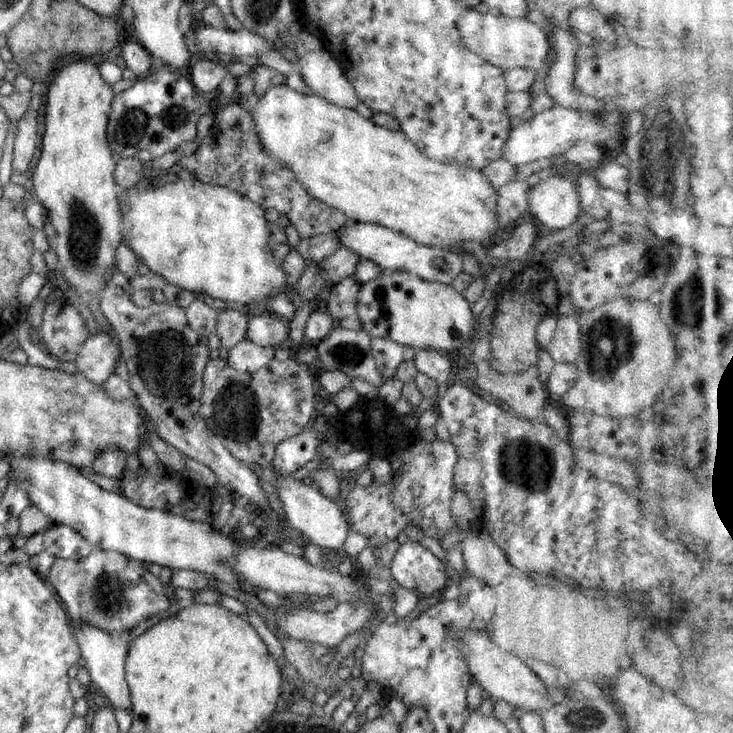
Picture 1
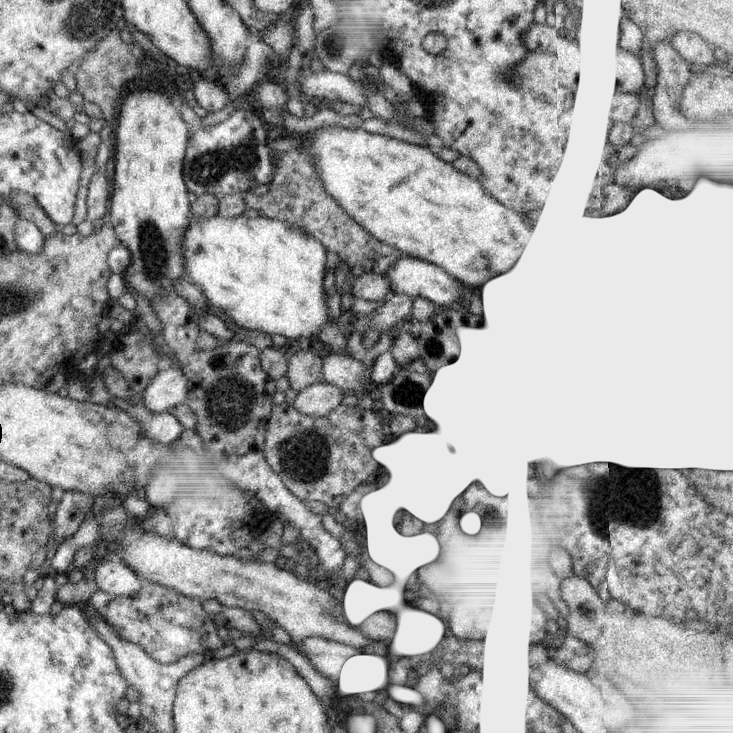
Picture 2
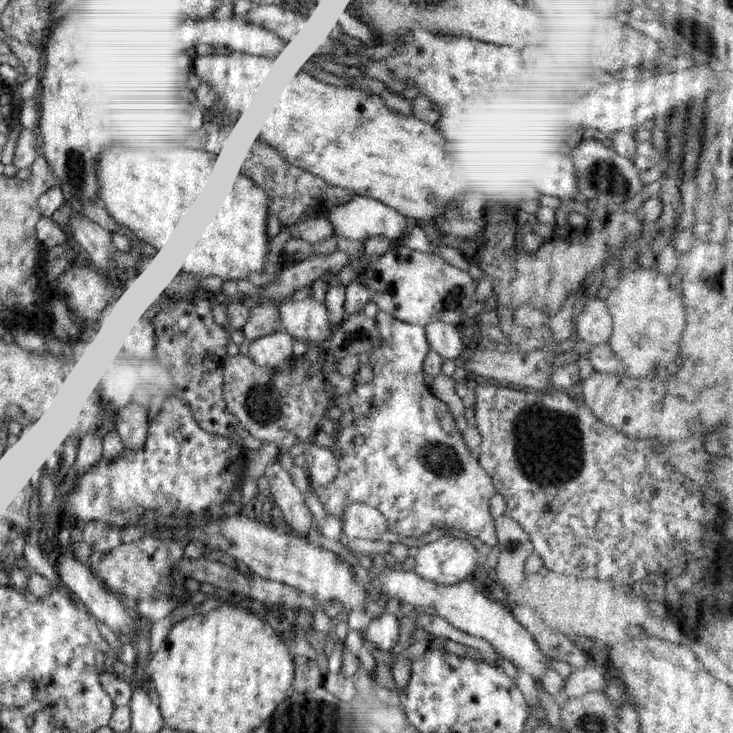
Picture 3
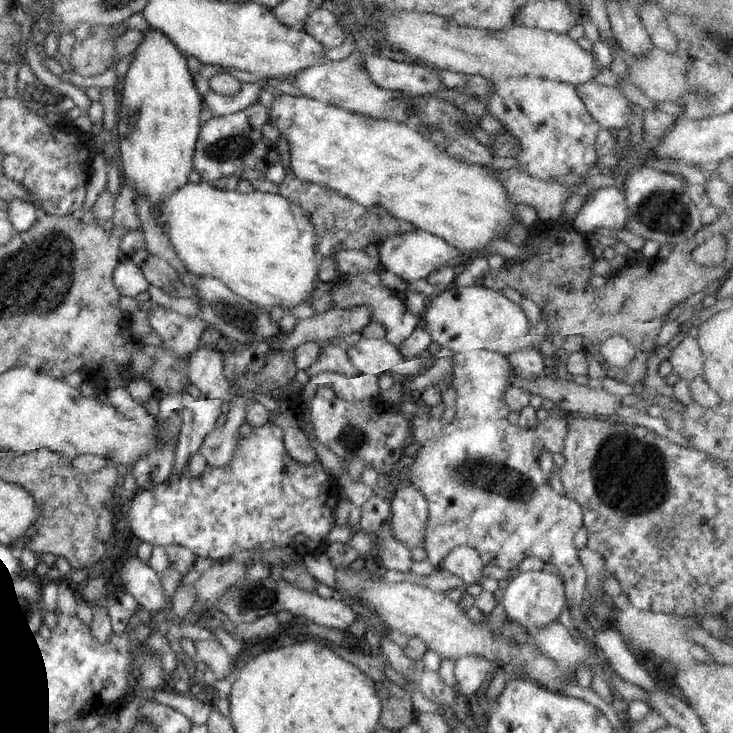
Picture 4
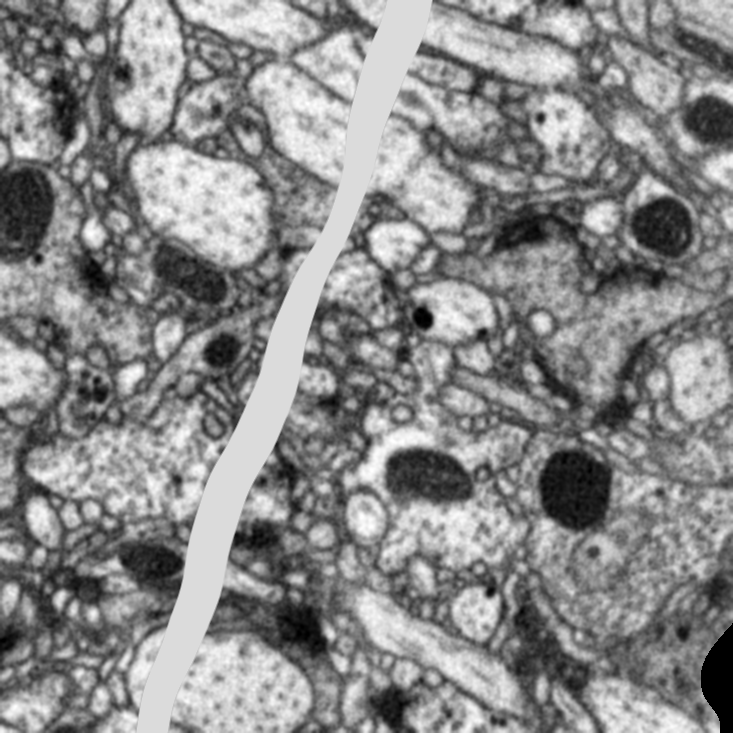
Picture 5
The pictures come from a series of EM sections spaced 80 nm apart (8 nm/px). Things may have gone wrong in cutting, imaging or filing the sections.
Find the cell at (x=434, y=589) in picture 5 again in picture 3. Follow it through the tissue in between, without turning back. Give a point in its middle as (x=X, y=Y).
(x=360, y=521)

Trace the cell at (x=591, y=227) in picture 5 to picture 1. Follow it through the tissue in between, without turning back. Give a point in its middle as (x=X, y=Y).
(x=553, y=203)

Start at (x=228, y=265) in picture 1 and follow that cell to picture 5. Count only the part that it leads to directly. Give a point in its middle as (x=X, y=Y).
(x=221, y=208)

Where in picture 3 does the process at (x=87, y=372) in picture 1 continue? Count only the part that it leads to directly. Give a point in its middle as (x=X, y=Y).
(x=137, y=337)

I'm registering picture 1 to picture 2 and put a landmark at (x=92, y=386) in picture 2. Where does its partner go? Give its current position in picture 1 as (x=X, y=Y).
(x=33, y=349)

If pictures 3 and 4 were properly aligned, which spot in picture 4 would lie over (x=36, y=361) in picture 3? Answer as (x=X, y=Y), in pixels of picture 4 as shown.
(x=119, y=409)

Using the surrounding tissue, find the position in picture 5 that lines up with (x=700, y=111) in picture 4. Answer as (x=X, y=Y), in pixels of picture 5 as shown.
(x=707, y=132)

